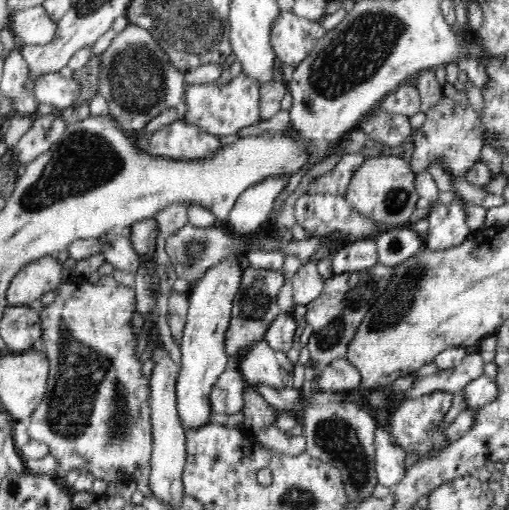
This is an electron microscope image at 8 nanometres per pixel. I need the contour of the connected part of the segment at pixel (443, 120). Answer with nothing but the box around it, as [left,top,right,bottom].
[409,98,484,177]

